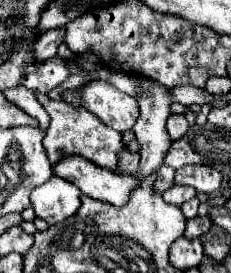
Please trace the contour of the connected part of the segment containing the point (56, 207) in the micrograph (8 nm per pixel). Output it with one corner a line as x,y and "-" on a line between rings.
50,176
50,180
32,190
30,202
38,218
48,224
58,224
80,208
80,196
82,192
74,184
58,176

